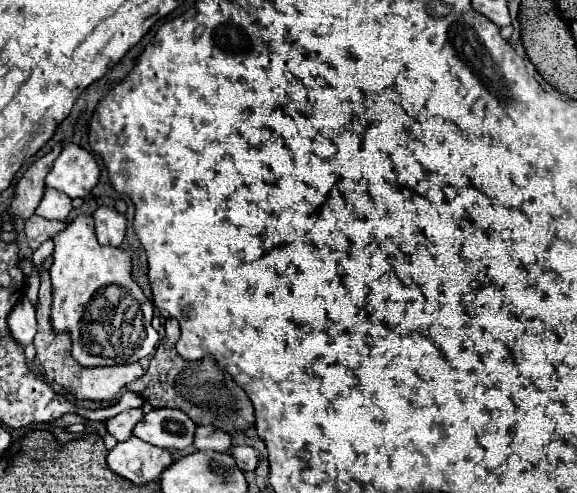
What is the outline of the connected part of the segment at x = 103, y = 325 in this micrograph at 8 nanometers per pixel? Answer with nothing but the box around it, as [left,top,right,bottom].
[50,215,158,367]

